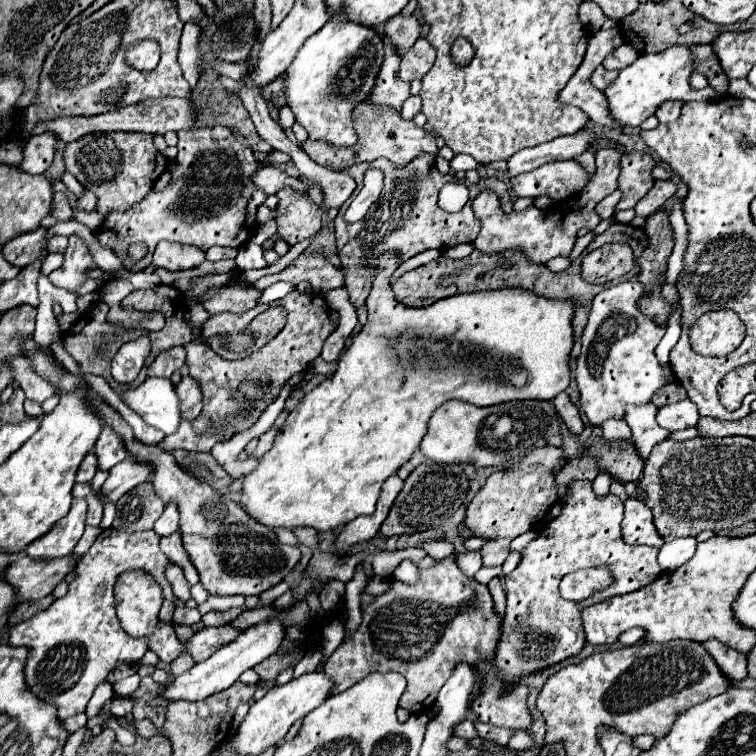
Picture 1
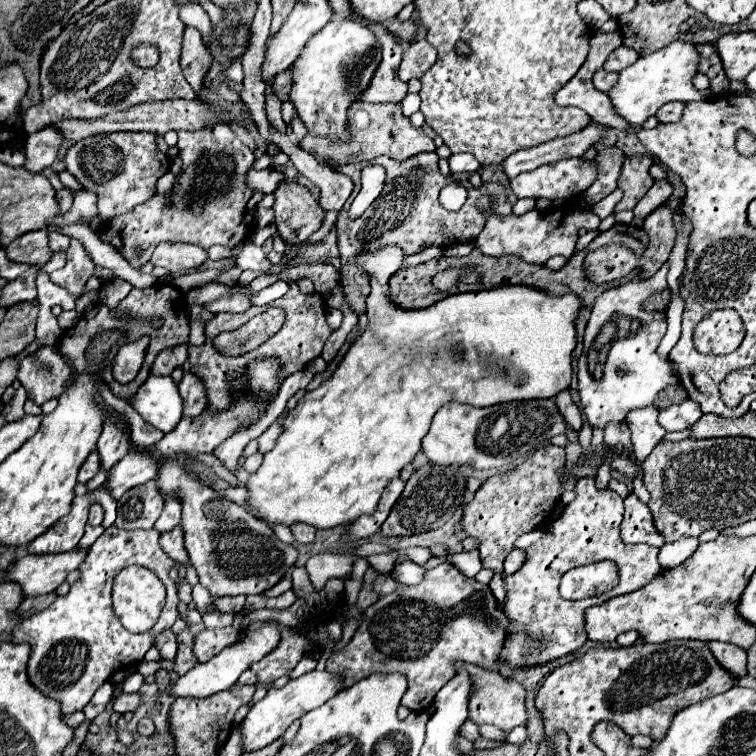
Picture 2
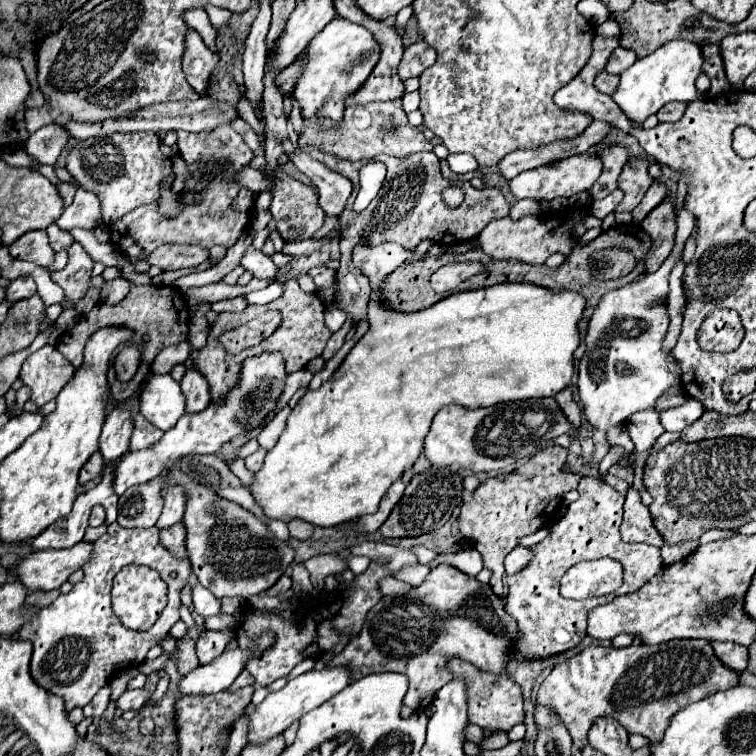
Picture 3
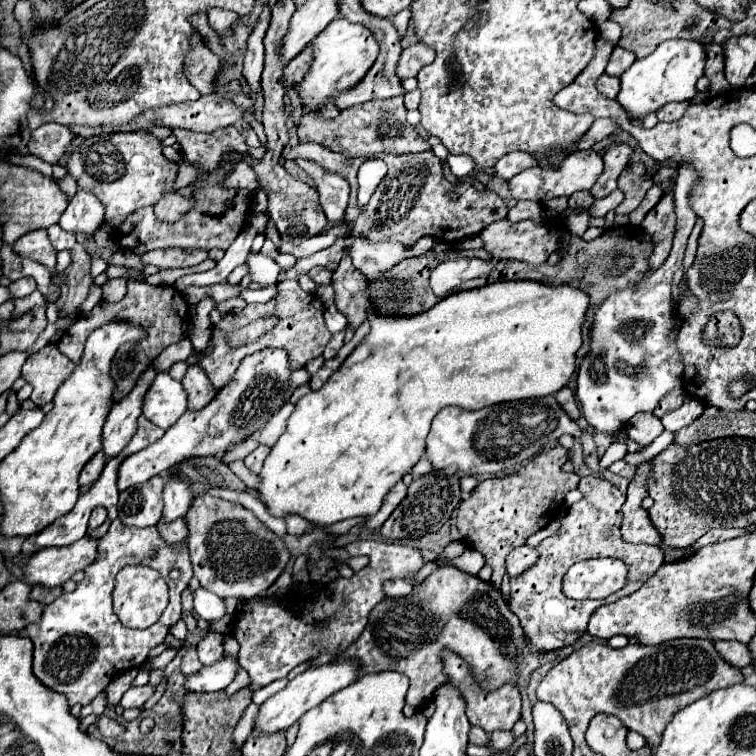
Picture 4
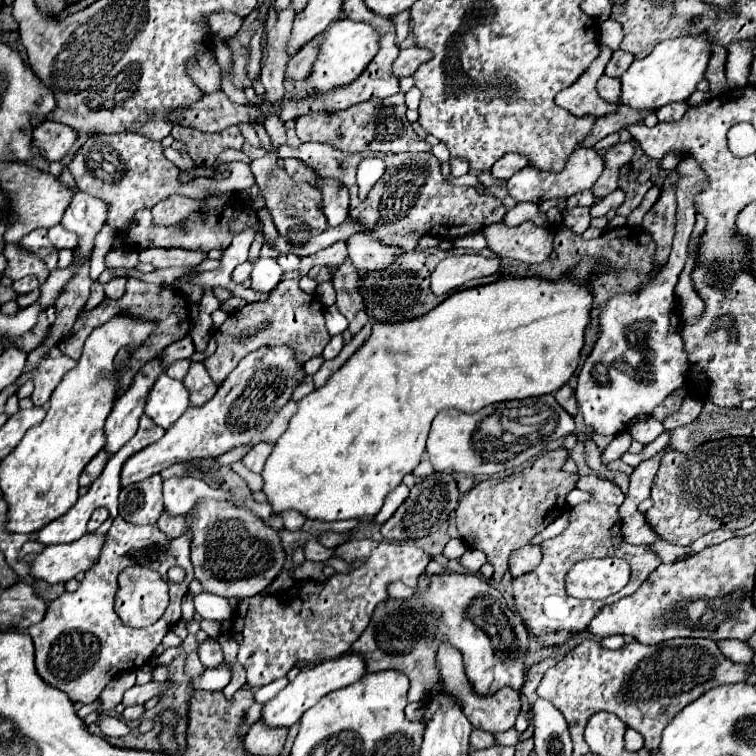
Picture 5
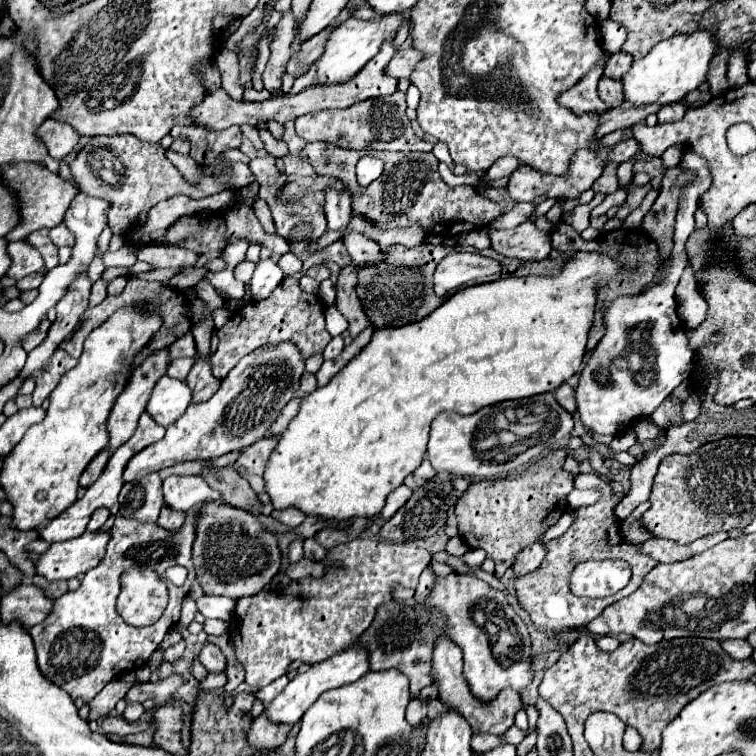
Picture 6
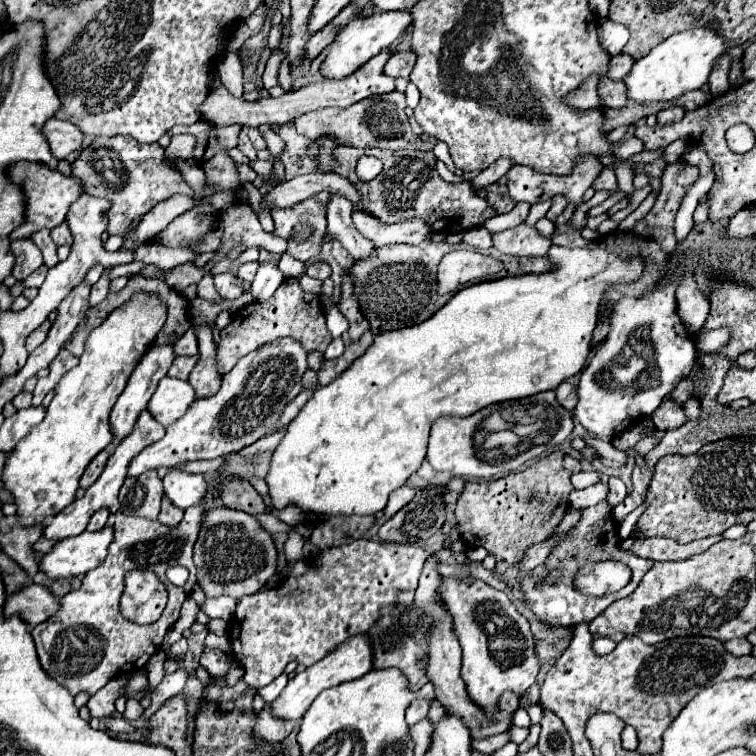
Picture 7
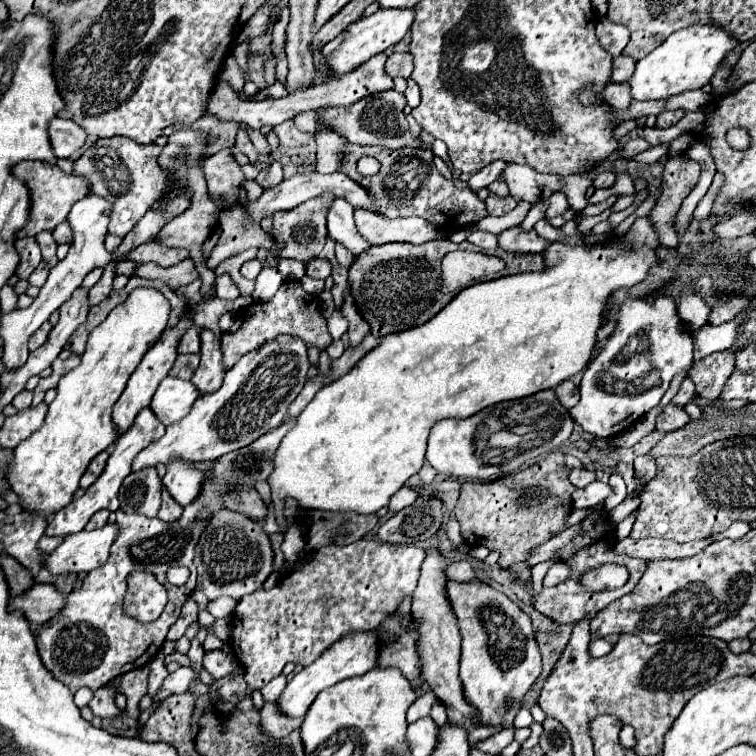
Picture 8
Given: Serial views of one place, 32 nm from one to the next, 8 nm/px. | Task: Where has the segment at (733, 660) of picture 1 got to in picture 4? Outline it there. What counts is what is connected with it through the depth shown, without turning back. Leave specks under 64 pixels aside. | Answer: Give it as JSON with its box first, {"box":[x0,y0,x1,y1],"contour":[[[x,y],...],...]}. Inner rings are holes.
{"box":[714,640,752,668],"contour":[[[724,640],[724,642],[716,642],[714,644],[716,650],[720,652],[720,656],[730,662],[732,666],[738,666],[738,668],[744,668],[752,662],[752,654],[748,650],[746,644],[740,644],[740,642],[734,642],[734,640]]]}

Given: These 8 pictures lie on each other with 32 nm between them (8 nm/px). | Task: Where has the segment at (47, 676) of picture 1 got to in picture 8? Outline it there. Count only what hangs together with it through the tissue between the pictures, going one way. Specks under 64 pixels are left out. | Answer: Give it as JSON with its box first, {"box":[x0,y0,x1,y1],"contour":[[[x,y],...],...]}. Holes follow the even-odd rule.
{"box":[34,418,296,692],"contour":[[[288,418],[280,428],[248,444],[248,448],[238,448],[236,452],[218,458],[202,480],[200,496],[196,496],[196,500],[188,504],[188,508],[184,508],[180,520],[174,520],[172,524],[166,524],[160,518],[140,516],[138,512],[128,514],[124,510],[116,510],[116,524],[120,526],[122,532],[118,534],[116,542],[110,548],[108,562],[88,572],[82,588],[72,590],[68,594],[62,612],[48,620],[46,624],[42,624],[38,630],[34,630],[40,658],[44,666],[60,682],[64,682],[72,692],[76,692],[82,686],[98,690],[112,678],[142,668],[150,662],[150,658],[162,648],[162,642],[166,640],[170,626],[180,618],[182,604],[188,600],[196,586],[196,566],[192,558],[200,534],[208,526],[208,520],[212,518],[212,514],[224,510],[226,494],[238,492],[238,488],[242,488],[244,484],[254,488],[258,480],[268,480],[268,476],[272,474],[272,458],[280,446],[280,440],[294,424],[296,418]],[[172,566],[186,566],[192,572],[192,576],[182,588],[172,586],[166,580],[166,572]],[[136,570],[154,574],[156,580],[168,590],[168,604],[162,610],[160,618],[152,622],[140,622],[128,616],[124,610],[128,576]]]}

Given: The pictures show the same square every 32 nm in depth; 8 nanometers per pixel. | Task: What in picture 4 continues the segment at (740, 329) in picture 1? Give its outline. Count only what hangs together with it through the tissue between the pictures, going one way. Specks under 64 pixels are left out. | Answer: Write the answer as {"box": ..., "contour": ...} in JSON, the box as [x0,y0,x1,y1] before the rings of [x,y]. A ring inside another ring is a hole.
{"box":[704,310,740,346],"contour":[[[726,310],[726,312],[718,312],[710,318],[710,324],[704,332],[704,338],[708,342],[714,342],[718,336],[722,336],[722,344],[724,346],[734,346],[740,342],[740,322],[736,318],[734,312]]]}

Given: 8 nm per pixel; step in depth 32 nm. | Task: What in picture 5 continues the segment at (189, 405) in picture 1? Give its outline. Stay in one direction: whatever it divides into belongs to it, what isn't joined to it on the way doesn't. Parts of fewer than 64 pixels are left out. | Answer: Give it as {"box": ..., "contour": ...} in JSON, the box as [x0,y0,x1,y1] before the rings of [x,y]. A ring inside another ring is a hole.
{"box":[184,360,218,406],"contour":[[[202,360],[190,366],[184,378],[184,386],[190,390],[190,406],[200,406],[208,402],[218,390],[218,384],[208,376],[208,370],[204,368]]]}

